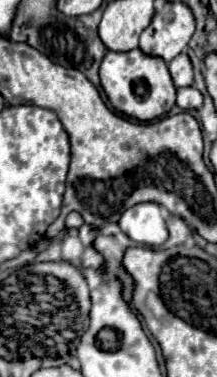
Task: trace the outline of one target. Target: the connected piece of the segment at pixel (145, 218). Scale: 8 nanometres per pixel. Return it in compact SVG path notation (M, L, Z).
M137 203L119 219L121 231L135 243L159 247L167 241L167 227L157 203Z

